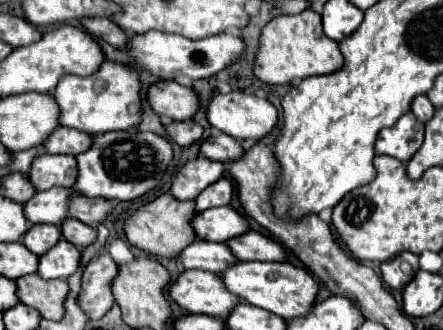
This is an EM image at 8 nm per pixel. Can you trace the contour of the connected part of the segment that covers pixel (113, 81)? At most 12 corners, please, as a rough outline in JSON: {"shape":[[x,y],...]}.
{"shape":[[103,62],[65,74],[59,124],[87,134],[131,130],[141,118],[139,74]]}

